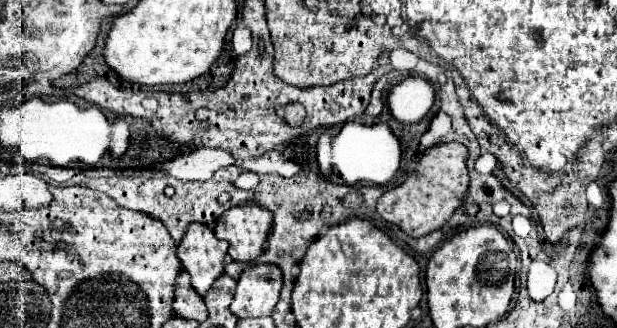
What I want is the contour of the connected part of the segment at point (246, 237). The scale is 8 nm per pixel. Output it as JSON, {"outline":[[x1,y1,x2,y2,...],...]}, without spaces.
{"outline":[[240,204,226,210,214,232,230,242,228,254,238,262,252,262,264,252,264,244,272,230,274,214,258,204]]}

